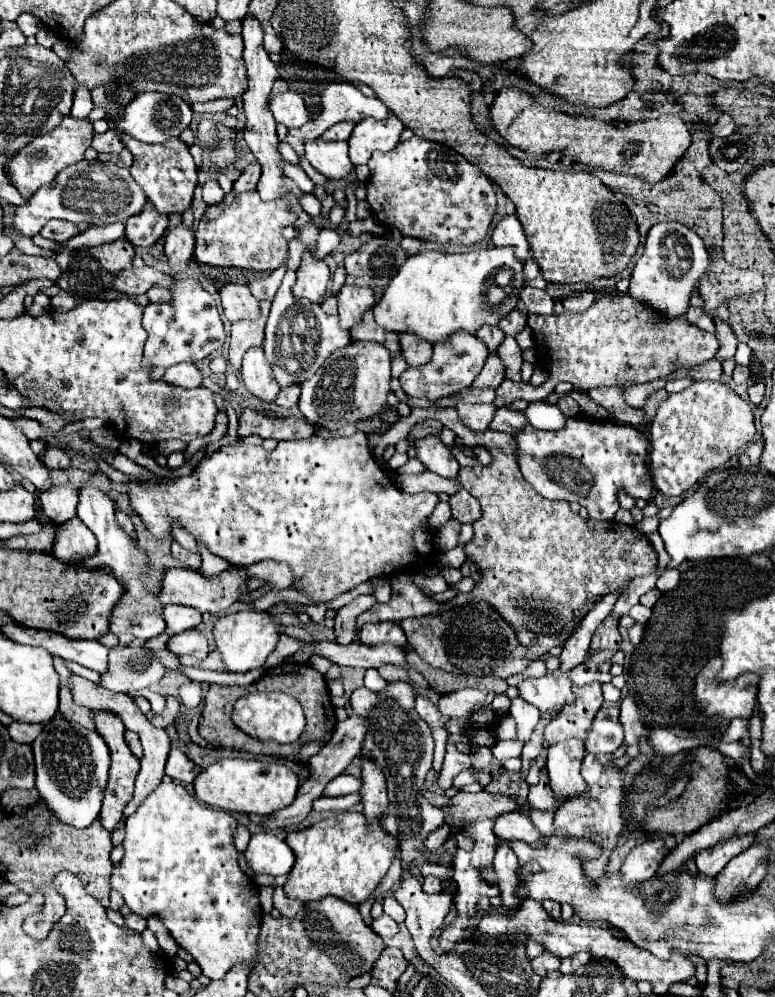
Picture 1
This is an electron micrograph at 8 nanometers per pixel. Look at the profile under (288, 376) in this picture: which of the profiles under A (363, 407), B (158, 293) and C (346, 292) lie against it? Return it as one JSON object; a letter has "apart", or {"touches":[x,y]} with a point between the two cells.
{"A":{"touches":[324,361]},"B":"apart","C":{"touches":[341,327]}}

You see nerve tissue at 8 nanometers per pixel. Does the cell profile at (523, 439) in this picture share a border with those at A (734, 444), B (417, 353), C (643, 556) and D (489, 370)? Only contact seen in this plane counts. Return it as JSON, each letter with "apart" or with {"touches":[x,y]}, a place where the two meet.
{"A":{"touches":[648,465]},"B":"apart","C":{"touches":[528,481]},"D":"apart"}

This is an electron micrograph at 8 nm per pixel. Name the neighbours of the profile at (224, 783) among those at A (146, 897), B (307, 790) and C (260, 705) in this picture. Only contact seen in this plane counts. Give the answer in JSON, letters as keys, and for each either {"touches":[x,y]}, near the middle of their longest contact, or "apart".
{"A":{"touches":[211,805]},"B":{"touches":[287,805]},"C":"apart"}

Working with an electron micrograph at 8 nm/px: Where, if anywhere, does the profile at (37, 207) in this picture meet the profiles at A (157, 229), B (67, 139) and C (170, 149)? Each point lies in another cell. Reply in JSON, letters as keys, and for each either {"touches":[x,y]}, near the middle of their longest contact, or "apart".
{"A":{"touches":[137,213]},"B":{"touches":[53,178]},"C":{"touches":[140,187]}}

